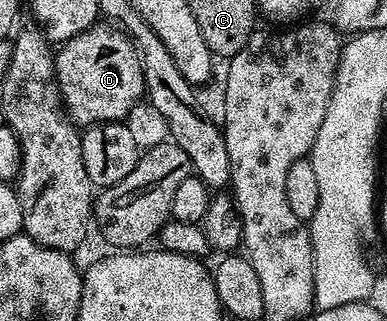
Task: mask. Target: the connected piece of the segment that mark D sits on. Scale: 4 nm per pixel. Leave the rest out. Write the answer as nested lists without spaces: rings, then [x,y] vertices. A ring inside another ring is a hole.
[[[106,23],[96,24],[88,31],[76,35],[71,41],[65,42],[56,53],[56,72],[65,104],[68,106],[68,116],[79,127],[121,122],[133,111],[134,104],[143,100],[146,91],[142,60],[134,49],[134,42],[121,28],[111,27]]]

